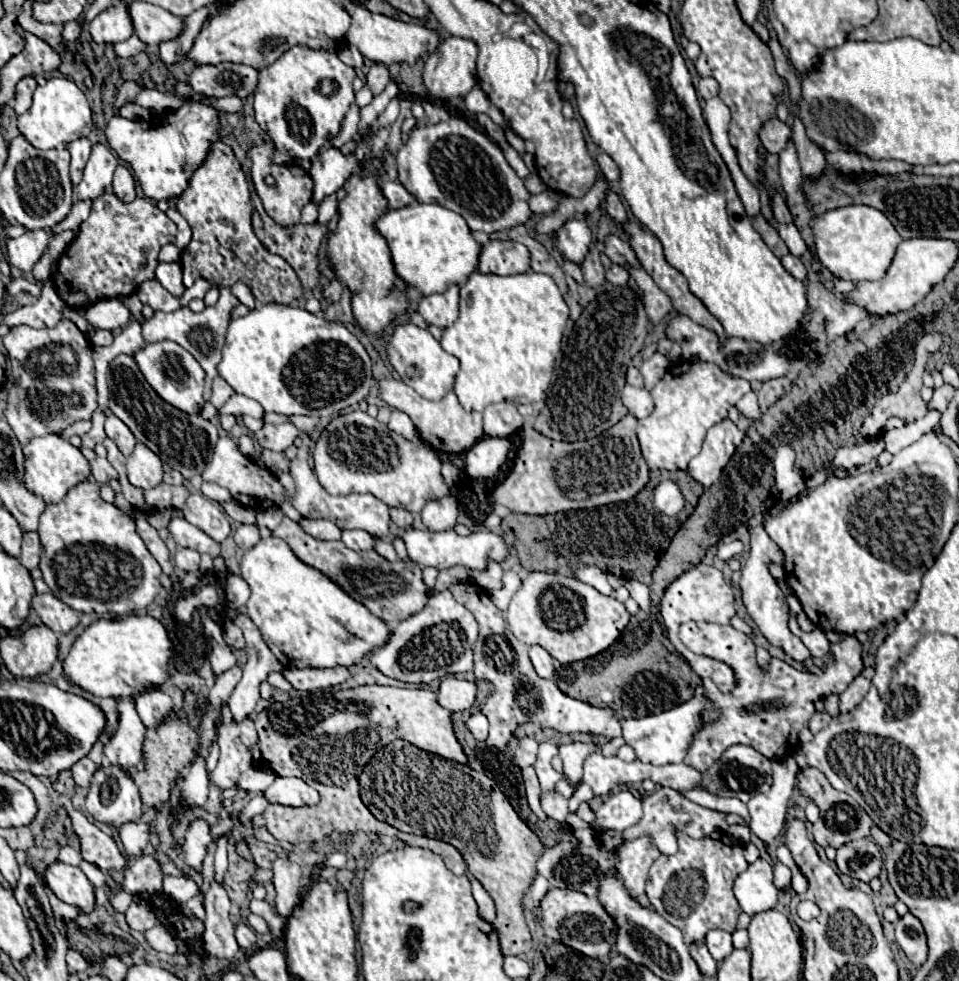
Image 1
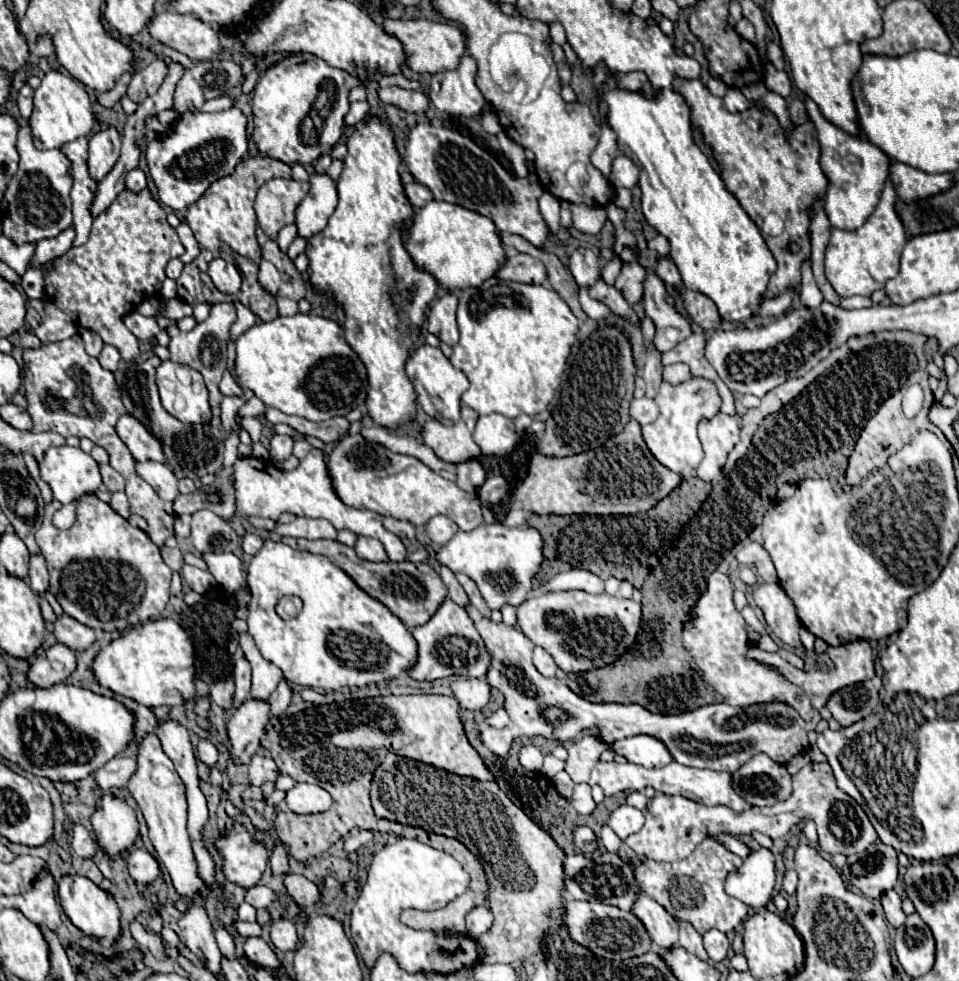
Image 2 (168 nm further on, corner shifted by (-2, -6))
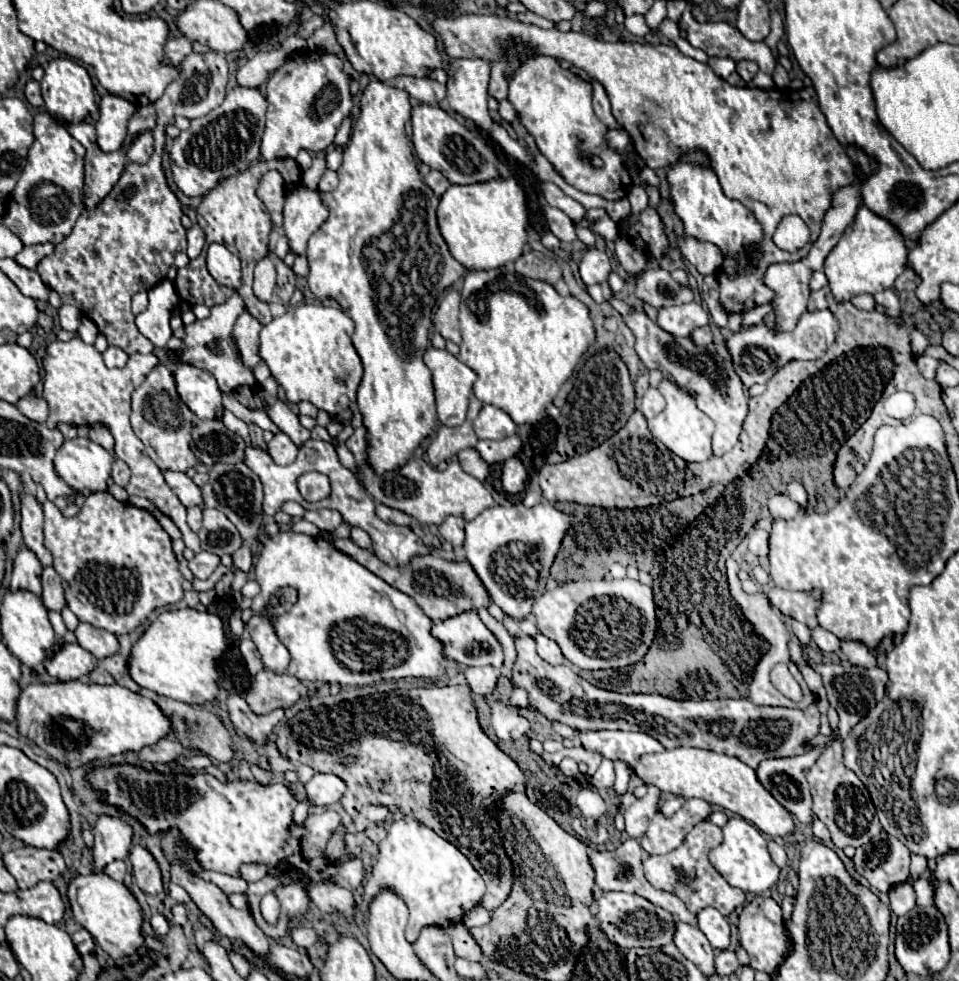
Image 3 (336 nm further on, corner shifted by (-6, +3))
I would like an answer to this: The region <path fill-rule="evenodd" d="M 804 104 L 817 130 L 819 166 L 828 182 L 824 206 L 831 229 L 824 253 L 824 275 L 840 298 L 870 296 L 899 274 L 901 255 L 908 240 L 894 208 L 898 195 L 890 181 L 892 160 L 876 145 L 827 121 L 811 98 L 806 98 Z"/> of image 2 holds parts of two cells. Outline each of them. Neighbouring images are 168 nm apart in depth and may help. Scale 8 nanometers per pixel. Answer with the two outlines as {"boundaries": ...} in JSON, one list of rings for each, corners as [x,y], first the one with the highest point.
{"boundaries":[[[[806,98],[804,104],[810,122],[813,122],[817,130],[820,143],[819,166],[828,182],[824,206],[831,226],[847,230],[858,229],[865,224],[871,212],[879,204],[885,181],[890,178],[892,160],[876,145],[860,136],[853,136],[842,131],[827,121],[821,114],[819,106],[811,98]]],[[[890,178],[885,182],[879,204],[862,227],[847,230],[831,226],[824,253],[824,275],[840,298],[870,296],[878,289],[884,289],[885,282],[899,274],[901,255],[908,238],[894,208],[898,199],[896,187]]]]}

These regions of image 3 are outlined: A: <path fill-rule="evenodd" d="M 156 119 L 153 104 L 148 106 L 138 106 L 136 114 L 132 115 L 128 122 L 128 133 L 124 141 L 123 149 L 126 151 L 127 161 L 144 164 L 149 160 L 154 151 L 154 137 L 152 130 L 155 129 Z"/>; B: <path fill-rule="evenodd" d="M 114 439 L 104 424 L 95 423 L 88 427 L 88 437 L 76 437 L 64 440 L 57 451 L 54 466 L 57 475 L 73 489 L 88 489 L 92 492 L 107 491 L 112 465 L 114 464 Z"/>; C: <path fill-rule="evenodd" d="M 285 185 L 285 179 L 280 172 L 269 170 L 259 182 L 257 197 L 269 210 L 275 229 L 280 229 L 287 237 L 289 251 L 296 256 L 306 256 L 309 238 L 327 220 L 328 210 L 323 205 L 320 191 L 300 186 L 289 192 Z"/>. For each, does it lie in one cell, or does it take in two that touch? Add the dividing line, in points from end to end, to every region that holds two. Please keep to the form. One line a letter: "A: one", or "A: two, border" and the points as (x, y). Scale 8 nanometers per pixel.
A: two, border (151, 131), (144, 129), (124, 149)
B: two, border (87, 437), (100, 444), (113, 451)
C: two, border (288, 191), (283, 203), (283, 217), (280, 228)

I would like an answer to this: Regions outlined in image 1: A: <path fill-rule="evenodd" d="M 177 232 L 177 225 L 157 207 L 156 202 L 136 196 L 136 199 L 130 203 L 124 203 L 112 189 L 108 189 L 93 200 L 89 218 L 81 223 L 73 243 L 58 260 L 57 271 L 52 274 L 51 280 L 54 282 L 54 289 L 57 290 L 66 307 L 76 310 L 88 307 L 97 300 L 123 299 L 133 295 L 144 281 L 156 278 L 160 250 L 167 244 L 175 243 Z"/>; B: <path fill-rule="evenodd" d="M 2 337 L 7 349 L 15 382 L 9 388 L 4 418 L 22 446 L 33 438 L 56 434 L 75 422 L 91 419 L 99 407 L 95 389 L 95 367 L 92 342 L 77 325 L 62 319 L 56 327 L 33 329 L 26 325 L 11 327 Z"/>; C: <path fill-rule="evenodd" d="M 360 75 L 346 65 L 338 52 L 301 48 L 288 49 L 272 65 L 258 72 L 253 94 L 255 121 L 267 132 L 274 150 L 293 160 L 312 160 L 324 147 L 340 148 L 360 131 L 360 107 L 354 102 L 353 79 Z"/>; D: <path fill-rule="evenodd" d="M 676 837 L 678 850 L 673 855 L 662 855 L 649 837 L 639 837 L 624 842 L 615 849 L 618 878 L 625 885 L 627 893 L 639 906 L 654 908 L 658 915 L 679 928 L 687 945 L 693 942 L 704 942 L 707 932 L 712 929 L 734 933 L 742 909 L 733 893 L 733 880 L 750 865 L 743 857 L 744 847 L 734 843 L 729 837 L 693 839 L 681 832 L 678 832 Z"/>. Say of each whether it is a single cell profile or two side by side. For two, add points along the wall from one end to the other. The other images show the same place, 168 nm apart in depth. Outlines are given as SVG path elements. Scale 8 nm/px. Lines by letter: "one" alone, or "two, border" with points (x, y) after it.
A: one
B: one
C: two, border (353, 101), (342, 118), (339, 132), (329, 140), (329, 144)
D: two, border (661, 853), (650, 866), (645, 884), (645, 893), (652, 907)

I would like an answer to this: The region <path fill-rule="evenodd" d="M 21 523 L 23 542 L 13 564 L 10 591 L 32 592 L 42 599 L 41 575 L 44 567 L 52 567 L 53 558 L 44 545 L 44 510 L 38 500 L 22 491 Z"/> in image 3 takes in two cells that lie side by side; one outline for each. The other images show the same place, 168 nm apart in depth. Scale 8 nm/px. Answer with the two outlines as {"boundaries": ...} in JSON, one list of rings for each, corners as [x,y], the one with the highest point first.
{"boundaries":[[[[22,491],[21,495],[21,523],[24,546],[31,550],[44,567],[52,567],[53,558],[44,545],[44,510],[38,500]]],[[[22,545],[13,564],[10,591],[32,592],[42,599],[41,575],[44,566],[31,550]]]]}

